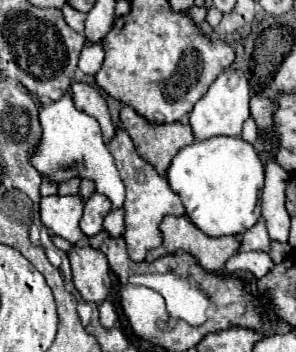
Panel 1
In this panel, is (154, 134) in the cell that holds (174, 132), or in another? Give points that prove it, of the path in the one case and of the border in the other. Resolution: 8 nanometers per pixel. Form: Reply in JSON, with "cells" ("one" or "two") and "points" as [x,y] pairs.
{"cells":"one","points":[[164,132]]}

